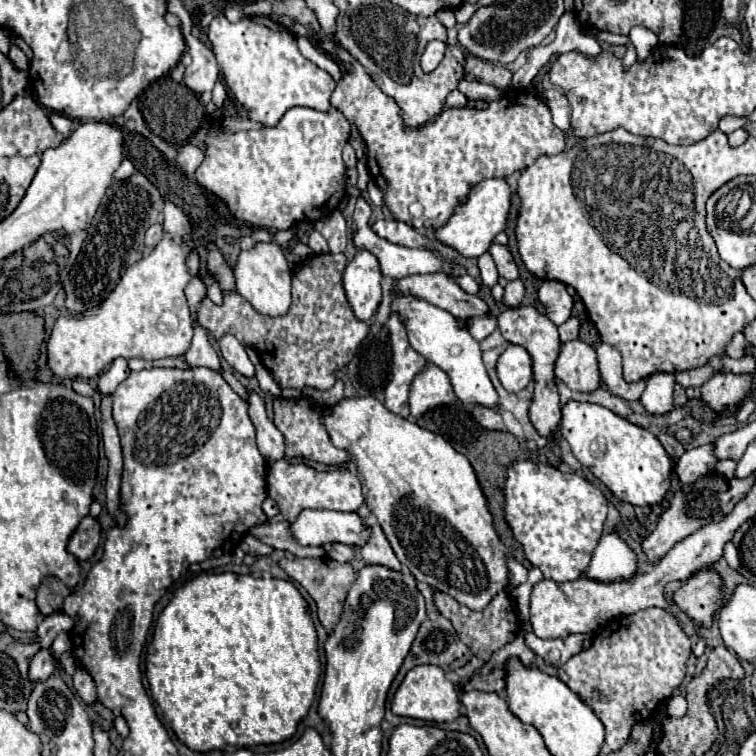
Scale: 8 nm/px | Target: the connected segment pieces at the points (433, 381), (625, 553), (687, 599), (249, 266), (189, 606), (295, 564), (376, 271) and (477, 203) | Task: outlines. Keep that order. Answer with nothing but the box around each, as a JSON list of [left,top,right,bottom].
[[410,364,458,418],[582,530,638,582],[674,568,722,626],[234,242,290,316],[146,572,320,752],[280,558,356,630],[344,250,382,322],[436,178,512,258]]

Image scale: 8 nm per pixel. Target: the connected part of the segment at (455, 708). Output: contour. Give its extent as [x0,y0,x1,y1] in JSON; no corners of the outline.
[392,664,460,722]

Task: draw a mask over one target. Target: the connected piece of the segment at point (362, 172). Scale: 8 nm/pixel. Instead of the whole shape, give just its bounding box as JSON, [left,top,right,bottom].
[356,159,371,194]

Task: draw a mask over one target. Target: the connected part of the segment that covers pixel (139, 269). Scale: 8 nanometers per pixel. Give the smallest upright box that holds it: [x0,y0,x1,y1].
[48,202,194,378]

